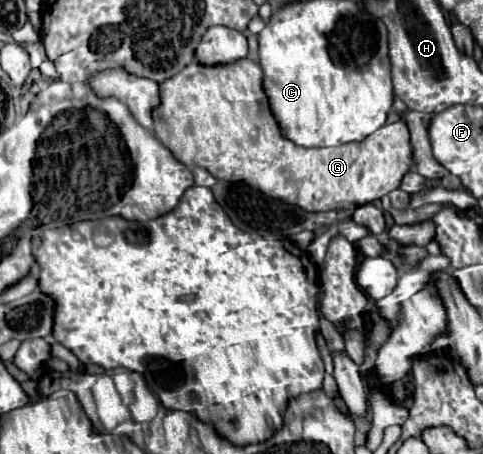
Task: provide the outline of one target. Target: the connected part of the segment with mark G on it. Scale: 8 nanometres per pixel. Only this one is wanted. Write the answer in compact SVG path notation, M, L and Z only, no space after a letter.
M238 59L228 65L202 65L192 61L184 71L172 75L160 87L160 107L152 111L156 137L174 153L178 161L188 167L204 167L212 177L230 183L242 181L268 197L280 199L290 205L298 205L304 211L330 211L330 209L350 209L366 205L392 189L400 187L402 177L412 169L410 157L410 133L404 121L384 125L360 143L344 143L338 147L308 149L296 147L292 141L284 139L278 123L274 121L268 97L262 89L262 69L250 59Z

